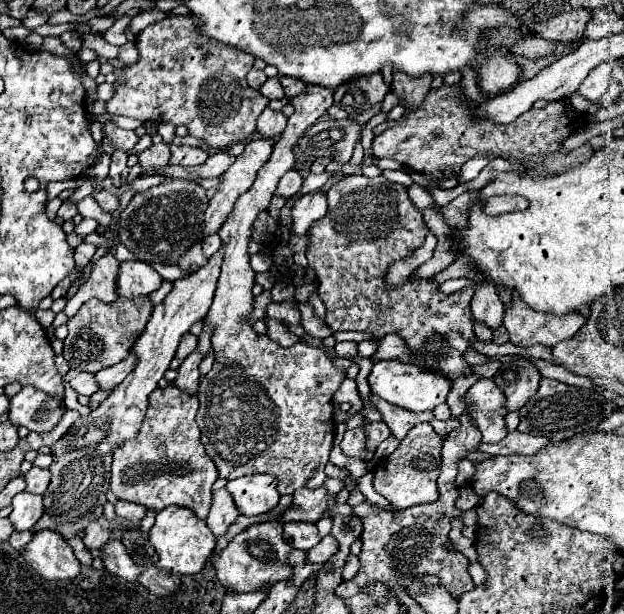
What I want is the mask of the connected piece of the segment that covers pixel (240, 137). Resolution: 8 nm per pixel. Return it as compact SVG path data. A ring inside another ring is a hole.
M165 17L159 23L145 27L135 41L139 59L119 71L119 79L113 83L115 95L107 101L107 111L113 115L127 115L141 123L171 123L175 127L185 125L189 135L203 139L209 147L225 149L237 141L245 141L253 131L257 117L267 107L267 99L247 85L247 73L253 67L255 57L229 47L215 39L209 39L197 31L195 17Z

